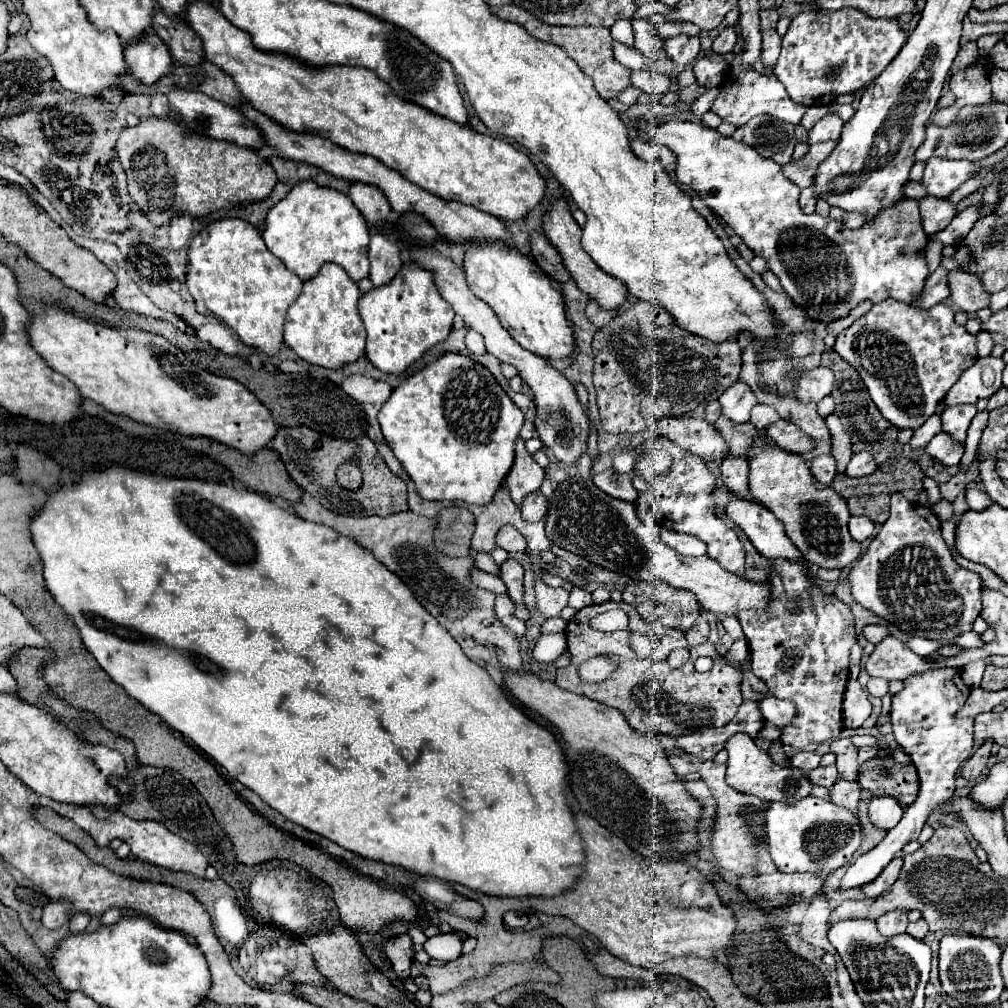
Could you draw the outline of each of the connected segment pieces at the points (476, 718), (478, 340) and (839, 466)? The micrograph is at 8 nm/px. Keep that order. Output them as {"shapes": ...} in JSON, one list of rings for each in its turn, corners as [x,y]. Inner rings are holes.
{"shapes":[[[[120,464],[110,466],[110,470],[108,468],[106,470],[84,470],[78,482],[74,482],[70,486],[66,486],[66,484],[54,486],[54,490],[48,494],[44,506],[40,506],[40,510],[30,520],[30,536],[40,554],[40,560],[44,564],[44,582],[46,582],[48,592],[52,594],[54,602],[78,626],[86,650],[98,660],[102,670],[118,686],[122,686],[130,698],[136,698],[146,710],[150,710],[152,714],[158,714],[172,730],[176,730],[182,736],[186,736],[188,740],[192,740],[212,760],[216,760],[222,768],[226,768],[230,772],[230,776],[238,778],[246,788],[256,792],[268,806],[278,810],[284,818],[304,826],[306,830],[324,834],[326,838],[332,838],[336,844],[340,844],[356,854],[364,854],[366,858],[376,858],[376,860],[382,860],[388,864],[404,866],[422,876],[436,876],[436,878],[442,878],[448,882],[458,882],[462,886],[468,886],[472,890],[480,890],[480,892],[492,894],[492,896],[552,896],[552,894],[560,894],[560,892],[568,890],[572,886],[572,882],[580,876],[580,872],[582,872],[580,862],[584,860],[584,854],[582,854],[582,842],[580,842],[580,836],[578,836],[578,830],[576,830],[576,824],[574,824],[574,818],[572,818],[566,794],[564,794],[568,766],[564,762],[564,752],[562,752],[558,740],[546,728],[534,724],[518,708],[514,708],[508,702],[508,698],[502,696],[500,686],[490,678],[490,674],[482,666],[468,660],[464,656],[460,644],[448,634],[448,630],[444,630],[436,622],[436,618],[432,618],[420,606],[420,602],[416,602],[416,598],[408,590],[408,586],[404,586],[404,582],[396,574],[392,574],[384,564],[376,562],[376,558],[372,558],[372,552],[368,552],[360,544],[344,538],[330,526],[302,520],[300,516],[276,506],[264,494],[256,494],[256,492],[244,490],[244,488],[240,488],[240,490],[230,488],[226,484],[212,482],[212,480],[174,478],[174,476],[164,476],[164,474],[156,474],[156,472],[126,468]]],[[[470,330],[470,332],[466,334],[466,348],[468,348],[470,352],[474,352],[474,354],[484,354],[484,352],[486,352],[486,348],[484,348],[484,338],[482,338],[478,332]]],[[[830,414],[826,418],[828,428],[832,428],[832,436],[834,436],[834,448],[832,448],[832,456],[836,458],[836,472],[844,474],[846,464],[852,458],[852,450],[850,450],[850,438],[848,432],[844,430],[844,426],[840,424],[840,418],[836,418],[836,414]]]]}

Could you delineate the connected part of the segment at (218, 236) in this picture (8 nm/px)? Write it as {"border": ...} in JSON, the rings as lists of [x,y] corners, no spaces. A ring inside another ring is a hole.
{"border":[[[242,218],[208,222],[190,242],[186,288],[200,314],[228,324],[244,344],[278,354],[288,306],[298,298],[302,280],[292,274],[266,246],[260,232]]]}

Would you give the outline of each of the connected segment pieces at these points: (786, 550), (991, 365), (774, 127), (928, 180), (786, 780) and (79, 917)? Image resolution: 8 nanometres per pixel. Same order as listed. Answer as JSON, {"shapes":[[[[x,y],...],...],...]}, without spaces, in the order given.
{"shapes":[[[[728,494],[728,502],[724,504],[724,514],[730,522],[734,522],[752,546],[766,558],[790,558],[802,560],[798,550],[792,546],[790,538],[784,534],[784,524],[774,518],[774,514],[754,500],[742,500],[734,494]]],[[[978,358],[972,368],[968,368],[958,382],[948,390],[944,402],[954,404],[974,404],[980,398],[990,398],[1002,386],[1002,358]]],[[[752,118],[748,124],[736,128],[734,140],[752,146],[760,156],[784,164],[794,152],[794,126],[778,118]]],[[[930,158],[924,166],[922,186],[930,196],[946,198],[952,190],[956,190],[962,182],[970,178],[974,170],[980,166],[966,160],[946,160],[946,158]]],[[[738,732],[734,736],[728,738],[728,742],[724,744],[726,752],[728,752],[728,764],[726,764],[726,782],[736,788],[738,792],[748,792],[748,794],[756,794],[760,800],[770,802],[770,800],[784,800],[784,802],[796,802],[804,796],[810,794],[812,784],[808,782],[808,774],[796,770],[796,768],[788,768],[788,766],[778,766],[770,760],[768,752],[758,748],[754,744],[754,740],[744,734]]],[[[78,912],[78,914],[74,914],[74,918],[70,920],[70,932],[82,932],[82,930],[86,930],[88,924],[90,924],[90,916]]]]}

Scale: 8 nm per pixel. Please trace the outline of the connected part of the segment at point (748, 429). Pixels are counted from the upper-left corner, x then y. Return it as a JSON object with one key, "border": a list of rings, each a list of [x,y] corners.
{"border":[[[724,414],[718,416],[718,420],[714,422],[714,428],[720,432],[724,442],[732,448],[732,454],[742,456],[742,458],[746,458],[746,454],[752,446],[752,440],[758,434],[758,430],[750,422],[738,424],[734,420],[728,420]]]}

